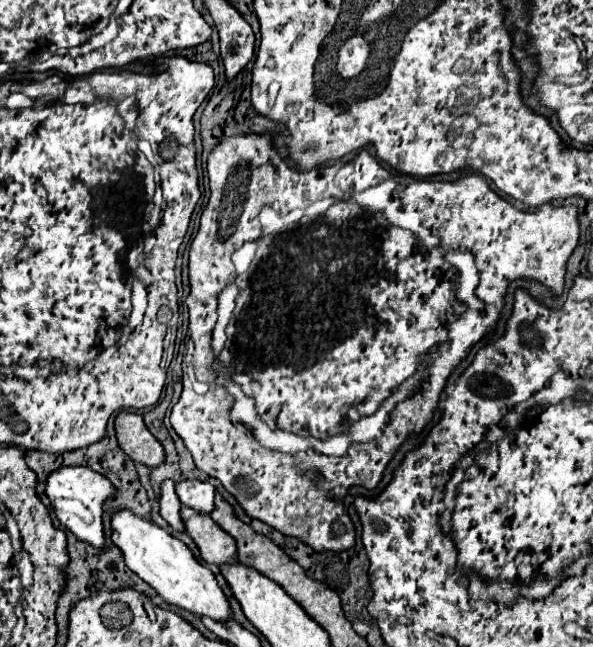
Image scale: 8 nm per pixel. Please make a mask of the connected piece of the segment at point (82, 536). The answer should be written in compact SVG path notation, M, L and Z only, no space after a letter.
M80 465L72 467L62 467L52 471L48 475L46 483L46 495L54 507L54 513L58 521L70 529L80 541L90 543L96 549L106 549L106 535L104 535L104 525L102 525L102 515L104 515L104 505L110 497L116 495L116 487L110 483L108 477Z

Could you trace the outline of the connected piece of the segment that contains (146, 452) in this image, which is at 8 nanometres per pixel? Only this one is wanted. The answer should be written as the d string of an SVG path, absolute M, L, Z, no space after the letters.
M120 411L116 417L116 435L120 447L136 463L144 463L146 467L152 469L166 461L160 441L156 441L154 435L148 431L148 427L142 421L142 415Z

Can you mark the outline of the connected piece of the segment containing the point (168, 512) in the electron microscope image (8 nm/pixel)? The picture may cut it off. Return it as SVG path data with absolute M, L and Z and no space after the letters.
M166 479L162 483L162 495L160 495L160 513L162 517L168 521L168 525L176 531L184 531L184 521L182 521L182 515L180 515L180 499L174 491L174 481Z

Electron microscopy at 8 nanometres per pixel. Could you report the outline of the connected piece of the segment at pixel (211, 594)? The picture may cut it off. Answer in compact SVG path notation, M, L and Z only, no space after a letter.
M120 511L112 517L112 541L122 549L126 565L152 589L156 589L166 603L186 609L198 617L210 617L222 623L230 619L230 603L216 577L208 567L198 563L180 539L172 537L152 521L134 515L132 511Z

